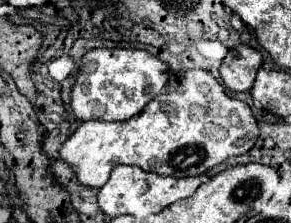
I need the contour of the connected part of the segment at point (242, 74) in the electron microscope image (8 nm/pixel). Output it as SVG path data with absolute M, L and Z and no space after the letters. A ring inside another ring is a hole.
M237 45L221 63L221 79L231 91L249 91L261 67L261 53L249 45Z

